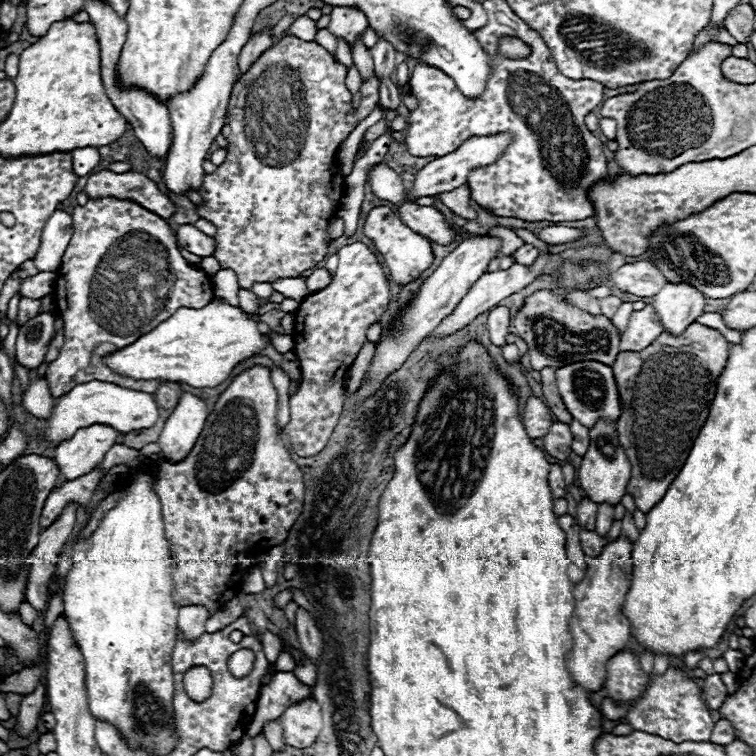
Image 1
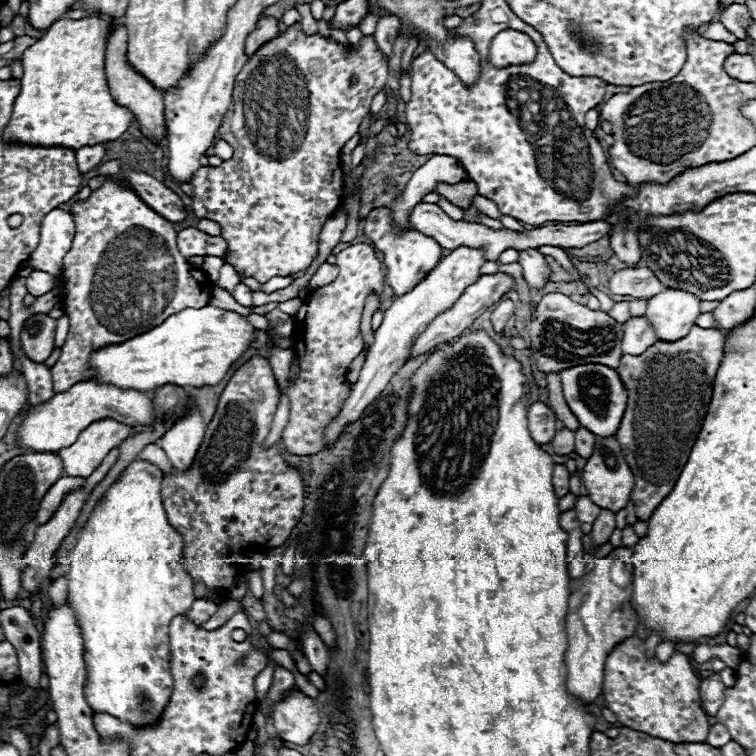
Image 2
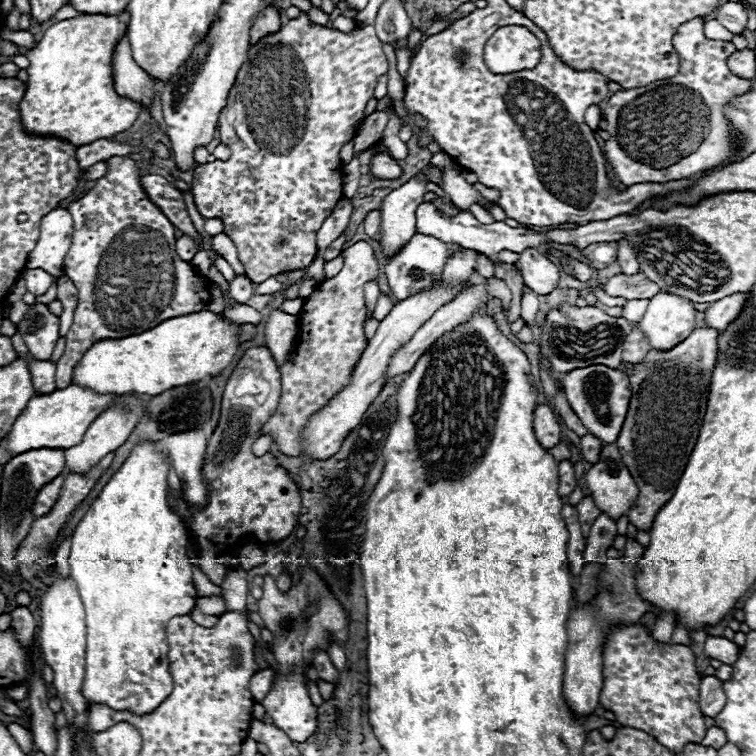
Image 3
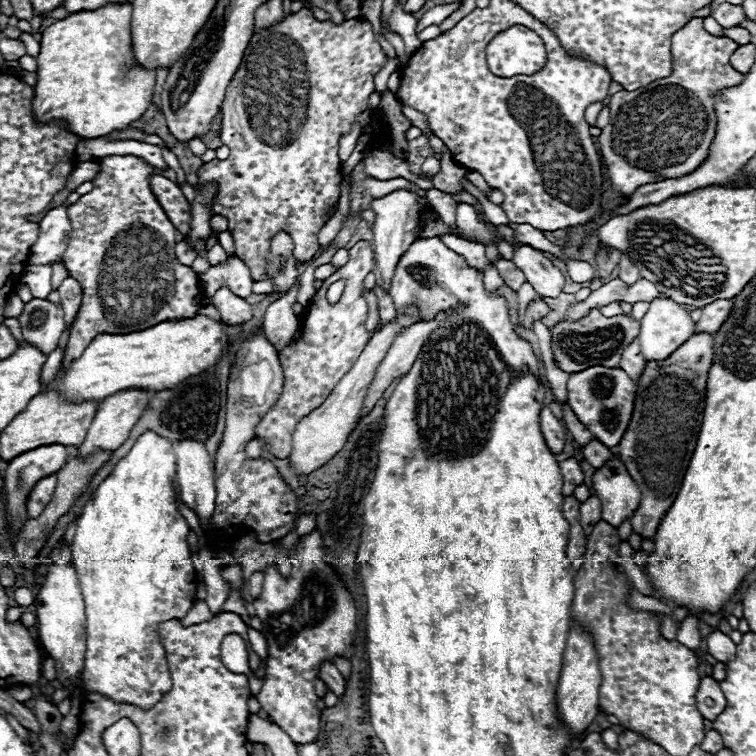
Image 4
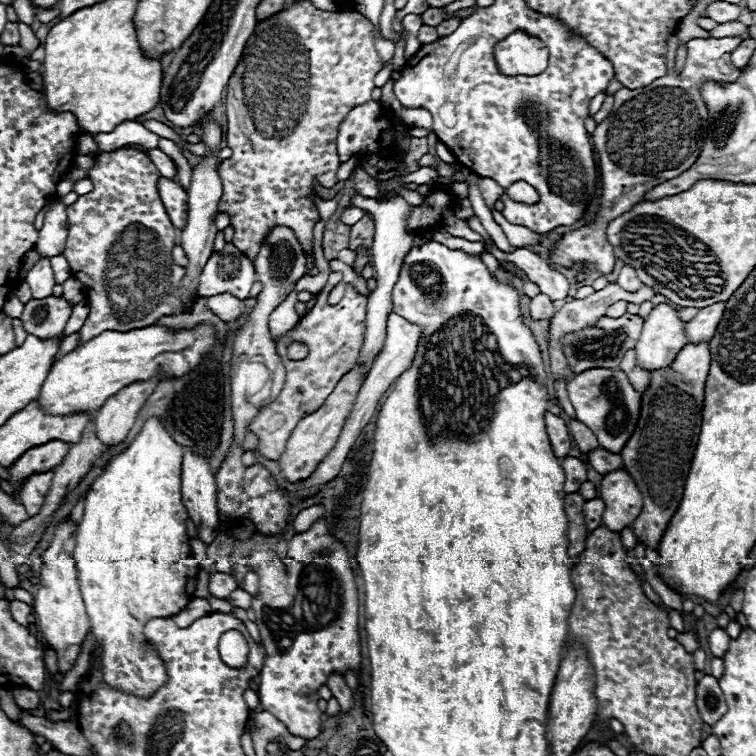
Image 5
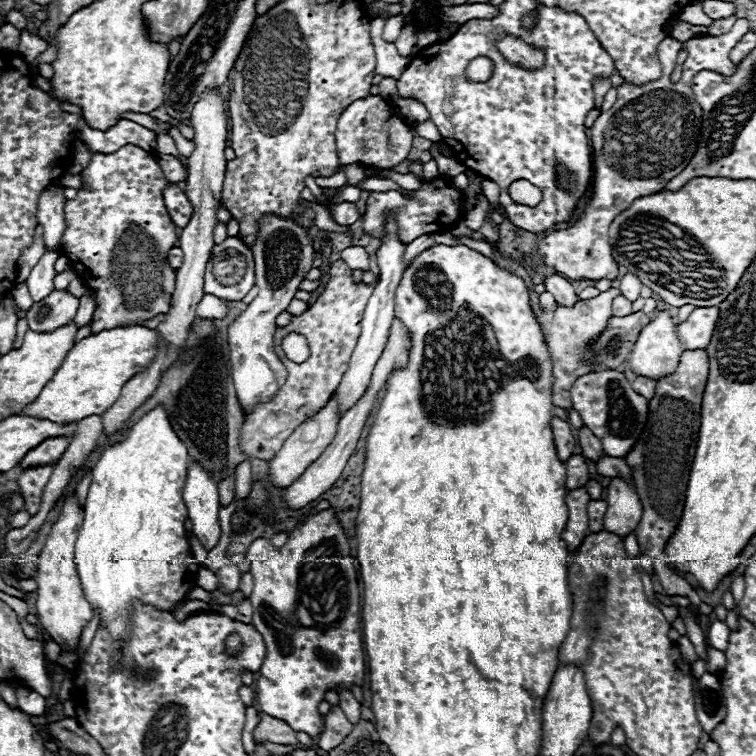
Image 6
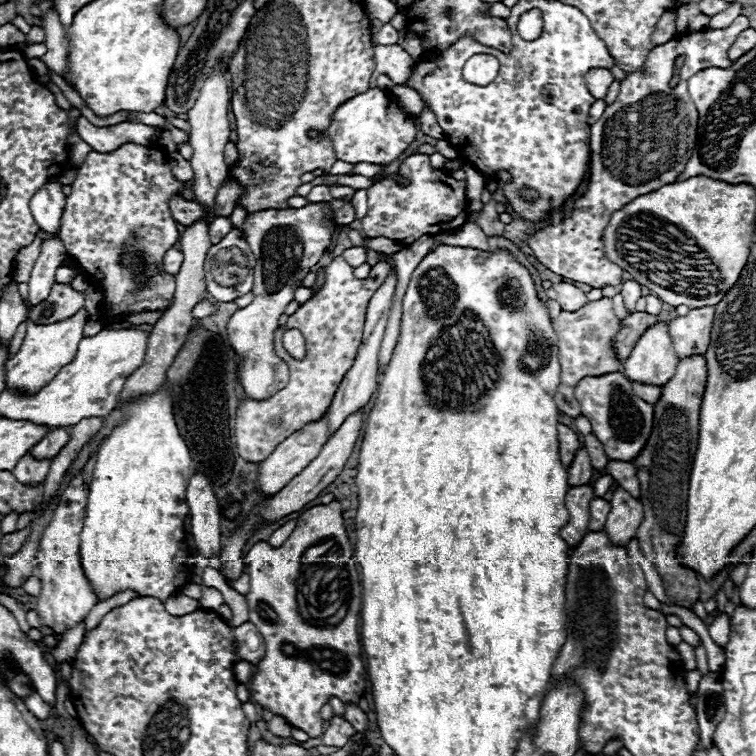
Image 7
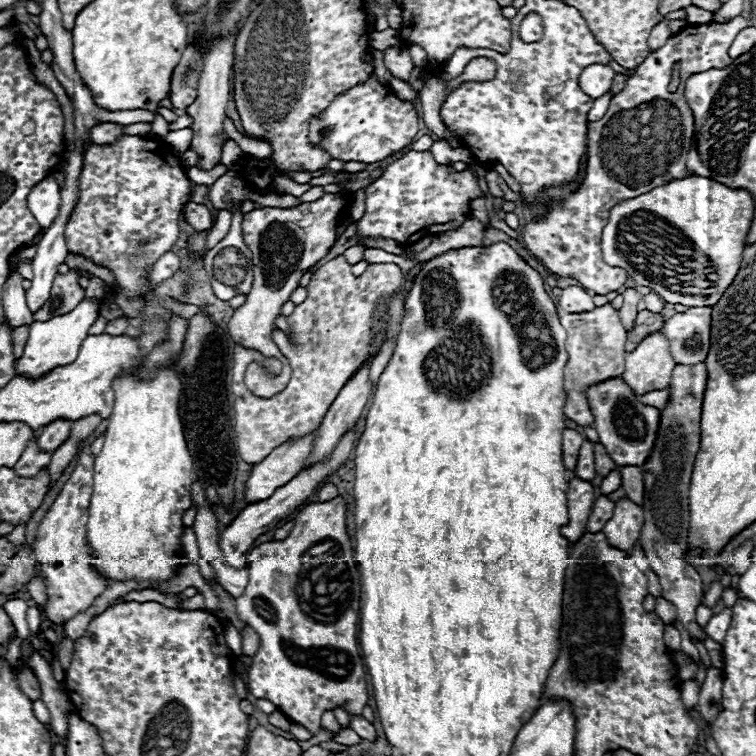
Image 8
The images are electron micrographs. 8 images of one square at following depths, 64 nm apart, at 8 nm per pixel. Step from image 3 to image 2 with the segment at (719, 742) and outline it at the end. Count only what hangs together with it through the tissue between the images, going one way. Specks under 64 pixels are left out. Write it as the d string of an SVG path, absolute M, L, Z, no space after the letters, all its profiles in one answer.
M720 722L710 728L710 734L708 734L708 738L706 738L706 742L708 742L710 746L716 746L716 748L728 744L730 740L732 740L732 738L730 738L728 728L724 728L724 724L720 724Z

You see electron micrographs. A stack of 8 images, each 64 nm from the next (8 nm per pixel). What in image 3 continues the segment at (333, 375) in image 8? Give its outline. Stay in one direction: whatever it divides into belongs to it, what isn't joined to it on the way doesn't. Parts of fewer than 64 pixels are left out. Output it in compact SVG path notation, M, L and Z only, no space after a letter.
M356 242L342 250L344 266L338 276L328 282L320 282L318 288L304 300L298 314L298 334L290 360L282 366L282 396L278 412L264 426L264 434L274 434L280 452L288 456L302 454L300 432L308 424L310 416L316 414L340 388L350 380L352 366L366 348L364 336L364 284L378 280L380 264L368 242Z

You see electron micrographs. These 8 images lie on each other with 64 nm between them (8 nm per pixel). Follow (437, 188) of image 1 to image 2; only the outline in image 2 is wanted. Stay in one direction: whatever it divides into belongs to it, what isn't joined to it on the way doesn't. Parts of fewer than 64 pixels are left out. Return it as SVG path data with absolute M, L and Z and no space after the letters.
M434 154L422 168L414 172L410 178L408 186L404 188L402 196L396 198L394 206L390 208L394 222L398 222L404 228L410 228L408 224L408 212L422 202L422 198L430 192L436 192L436 186L442 184L458 184L466 180L464 164L460 164L458 158L454 156L444 156L444 154Z

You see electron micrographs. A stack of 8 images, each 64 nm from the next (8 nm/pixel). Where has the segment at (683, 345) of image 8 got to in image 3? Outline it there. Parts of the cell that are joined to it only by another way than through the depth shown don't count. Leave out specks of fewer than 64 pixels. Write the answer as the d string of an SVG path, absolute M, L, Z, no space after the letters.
M736 292L732 296L726 296L718 302L714 302L704 314L706 314L706 324L708 328L716 328L716 330L724 330L728 328L728 324L732 324L732 320L736 320L736 316L740 316L740 308L744 308L748 300L748 294L744 292Z

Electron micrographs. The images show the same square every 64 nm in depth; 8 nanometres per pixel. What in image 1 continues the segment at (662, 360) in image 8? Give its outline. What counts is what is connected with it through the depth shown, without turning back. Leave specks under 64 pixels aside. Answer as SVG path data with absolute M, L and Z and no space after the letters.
M666 282L664 288L654 296L652 306L656 308L664 330L680 334L704 312L706 296L686 282Z

